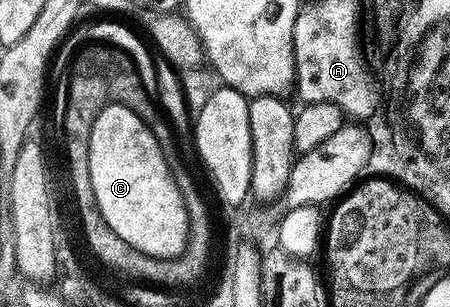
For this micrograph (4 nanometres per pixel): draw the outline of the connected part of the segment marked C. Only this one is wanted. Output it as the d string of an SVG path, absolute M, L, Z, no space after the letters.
M108 105L98 115L98 119L94 119L94 127L90 131L90 183L94 187L98 211L105 223L110 227L110 231L114 231L114 235L118 235L121 239L126 239L126 243L130 243L130 247L134 247L151 257L179 257L188 242L186 203L184 202L184 197L180 194L180 189L176 186L173 166L171 164L168 166L168 164L170 164L169 158L158 147L151 128L142 119L138 119L138 115L134 115L134 111L130 111L121 105Z

